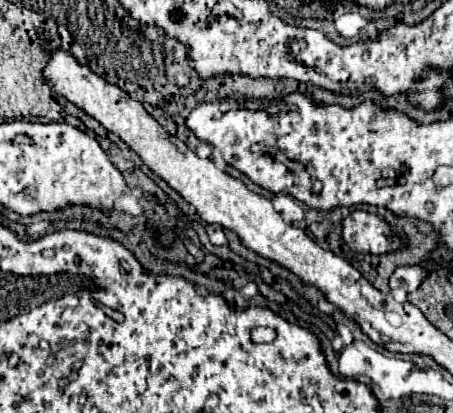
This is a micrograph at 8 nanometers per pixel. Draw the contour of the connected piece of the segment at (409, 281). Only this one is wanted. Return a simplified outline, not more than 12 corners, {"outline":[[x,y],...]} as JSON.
{"outline":[[400,266],[390,288],[414,292],[426,276],[424,268]]}

